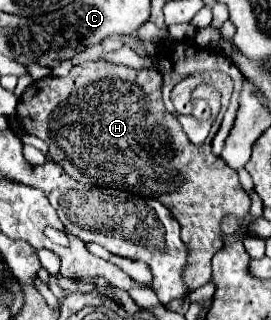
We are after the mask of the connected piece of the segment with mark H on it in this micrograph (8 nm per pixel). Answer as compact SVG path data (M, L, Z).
M88 61L72 67L66 77L44 77L34 81L18 101L16 115L22 119L24 131L44 139L50 147L50 157L68 171L68 175L86 185L132 191L134 195L154 197L164 203L182 227L182 239L188 249L188 263L184 267L184 285L188 293L210 281L210 259L222 247L220 221L224 215L246 217L250 211L250 197L244 195L238 183L238 173L212 155L210 143L196 147L188 141L178 119L164 109L162 103L162 75L154 69L130 69L108 61Z

